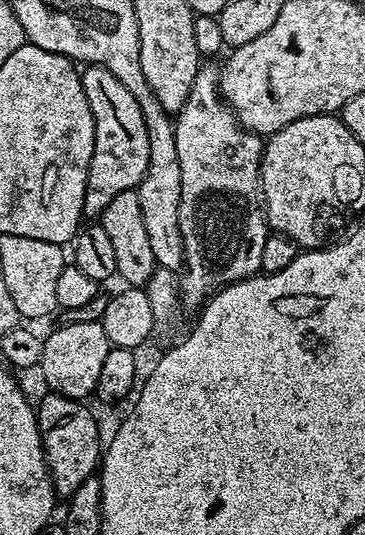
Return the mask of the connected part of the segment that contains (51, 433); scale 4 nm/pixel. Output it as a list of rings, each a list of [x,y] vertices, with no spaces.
[[[49,391],[47,395],[41,398],[40,404],[38,400],[36,421],[54,490],[57,497],[67,498],[78,490],[78,486],[82,486],[82,482],[86,482],[86,478],[97,475],[102,459],[100,428],[87,403],[71,400],[54,391]]]

